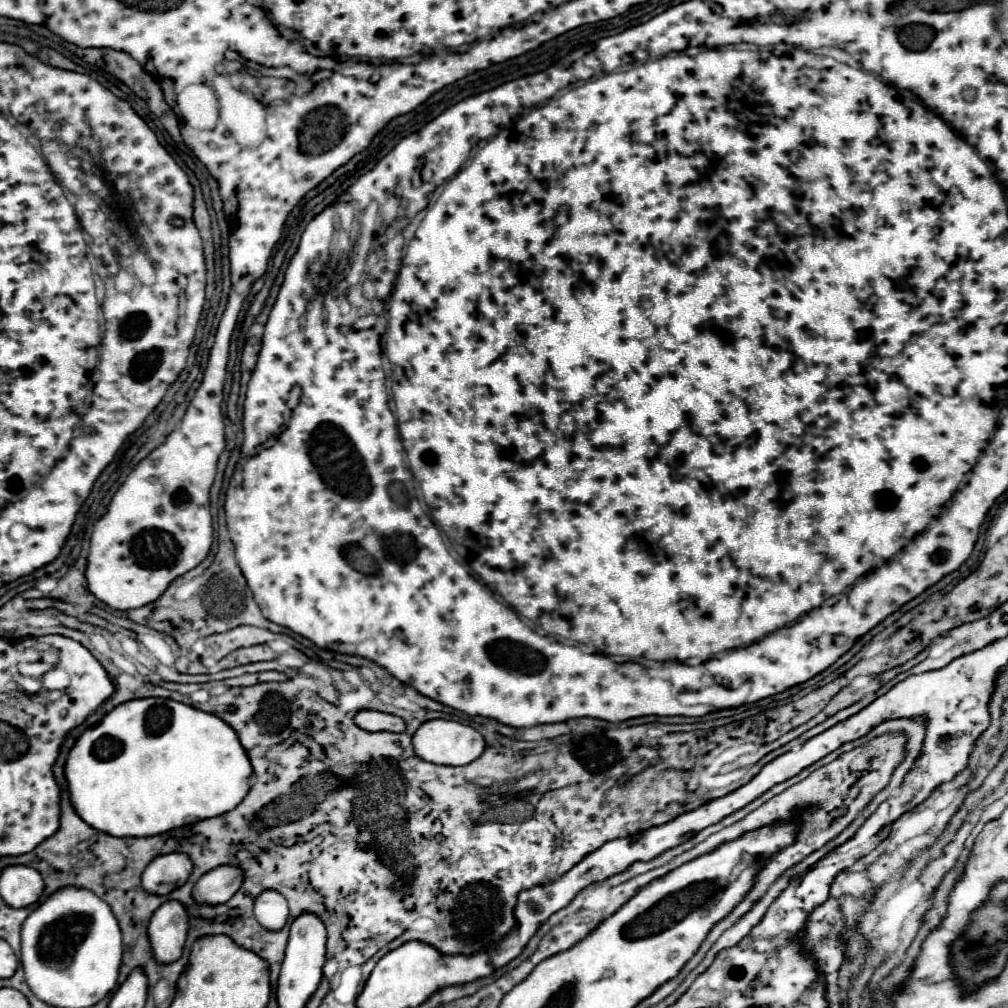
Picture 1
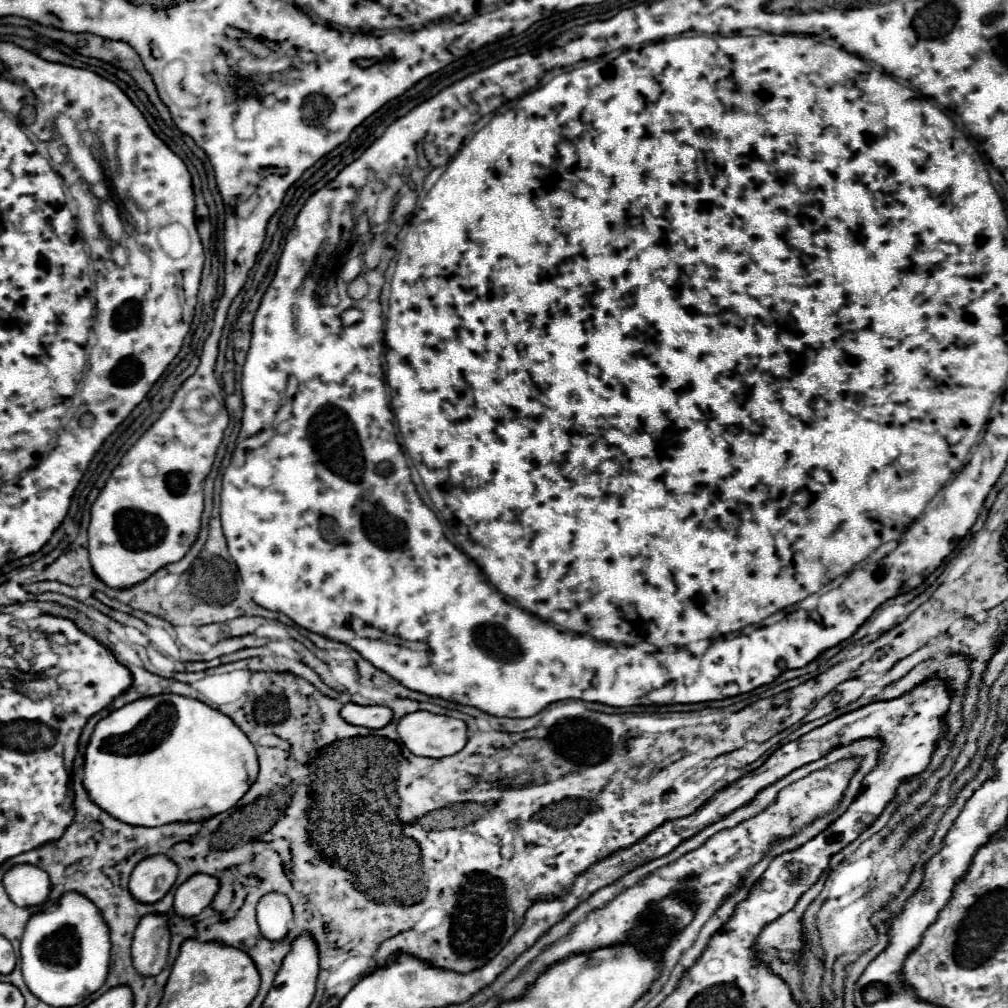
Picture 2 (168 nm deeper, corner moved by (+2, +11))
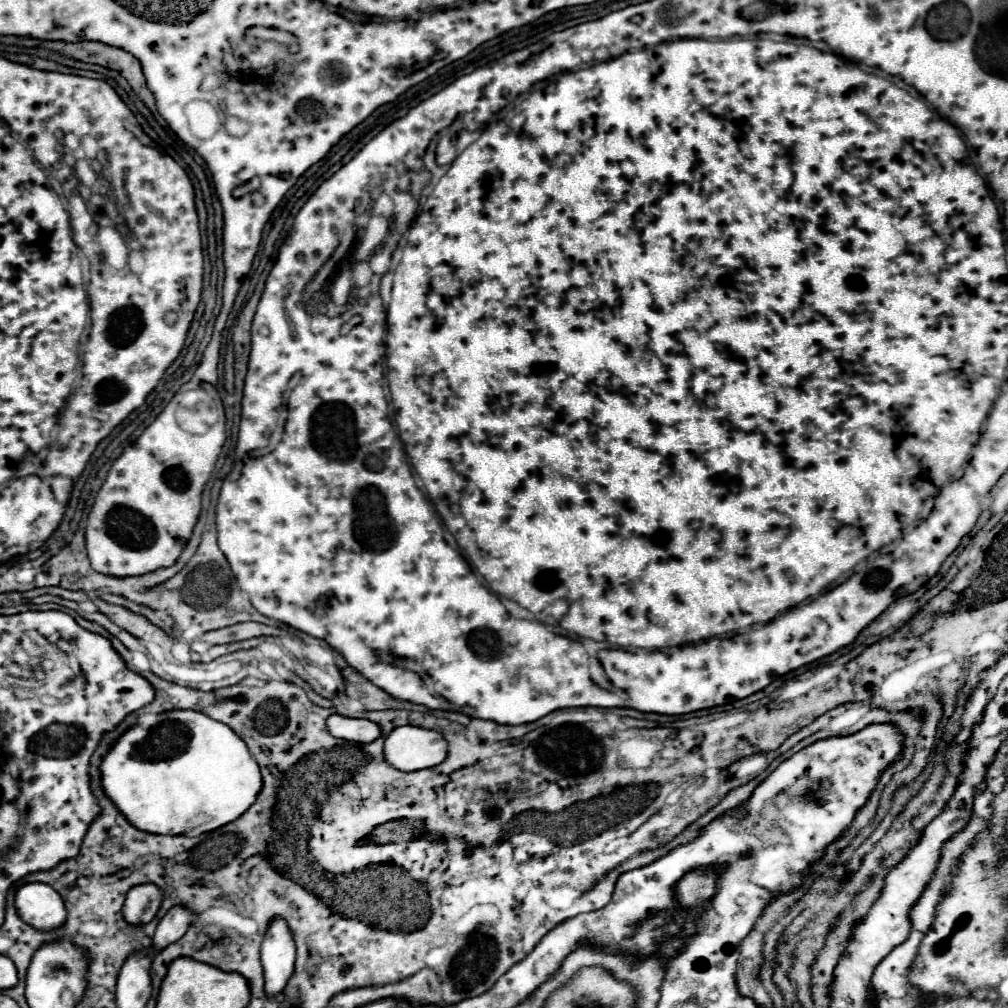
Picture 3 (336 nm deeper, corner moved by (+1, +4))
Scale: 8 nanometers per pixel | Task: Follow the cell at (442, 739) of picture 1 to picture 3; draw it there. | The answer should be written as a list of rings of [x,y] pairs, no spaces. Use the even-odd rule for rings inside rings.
[[[396,727],[384,739],[384,759],[398,771],[418,771],[440,765],[448,755],[448,743],[438,731],[422,727]]]

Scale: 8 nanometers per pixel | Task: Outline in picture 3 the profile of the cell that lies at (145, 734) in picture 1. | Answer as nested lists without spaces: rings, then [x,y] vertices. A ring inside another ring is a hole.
[[[176,709],[176,711],[166,711],[162,717],[168,717],[164,719],[158,727],[154,729],[144,729],[140,725],[128,729],[120,739],[118,743],[104,755],[102,759],[102,765],[100,765],[100,771],[102,771],[102,787],[106,791],[106,795],[114,801],[114,805],[126,815],[126,819],[138,827],[140,831],[148,831],[148,833],[158,833],[158,835],[202,835],[202,833],[208,833],[208,831],[214,831],[226,823],[232,823],[236,821],[244,811],[248,811],[248,807],[256,801],[260,789],[262,789],[262,775],[260,775],[260,767],[258,763],[254,761],[254,757],[250,755],[246,743],[224,723],[220,721],[214,721],[210,719],[208,715],[204,713],[198,713],[198,711],[182,711],[182,709]]]

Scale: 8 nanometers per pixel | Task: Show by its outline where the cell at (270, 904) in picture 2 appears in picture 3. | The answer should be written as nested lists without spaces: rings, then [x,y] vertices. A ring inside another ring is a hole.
[[[276,919],[270,923],[262,941],[262,969],[266,997],[280,995],[294,971],[296,945],[286,921]]]

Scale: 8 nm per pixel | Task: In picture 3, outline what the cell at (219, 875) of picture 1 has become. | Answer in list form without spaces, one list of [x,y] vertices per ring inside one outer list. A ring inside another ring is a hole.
[[[172,907],[162,919],[160,925],[152,937],[152,947],[148,949],[148,955],[156,955],[158,951],[166,949],[168,945],[176,943],[178,939],[182,939],[182,935],[188,931],[192,923],[192,913],[186,907]]]

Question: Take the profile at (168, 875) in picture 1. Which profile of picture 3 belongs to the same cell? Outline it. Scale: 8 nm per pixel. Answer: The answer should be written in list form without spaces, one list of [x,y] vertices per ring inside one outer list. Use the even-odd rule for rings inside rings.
[[[154,883],[136,885],[126,895],[122,915],[130,925],[144,925],[156,917],[160,903],[162,903],[162,891]]]

